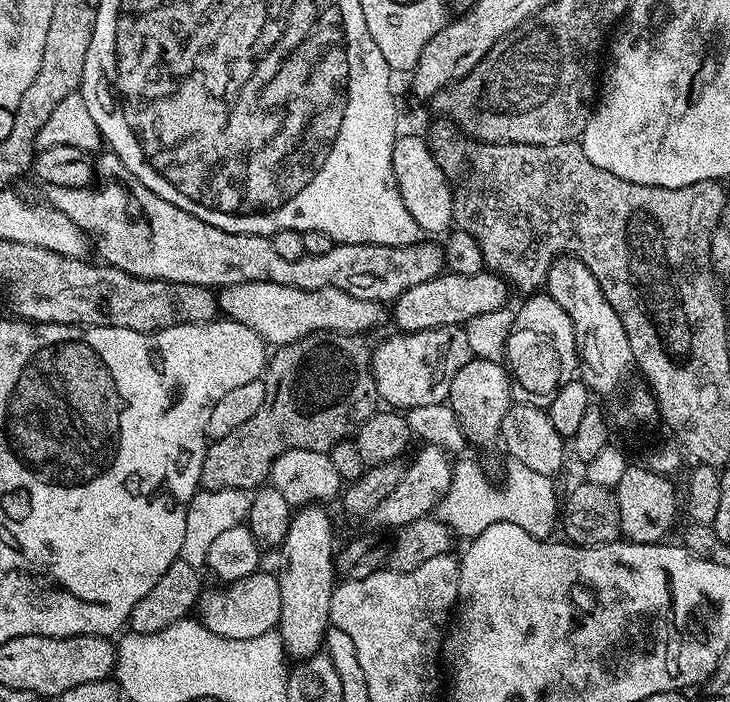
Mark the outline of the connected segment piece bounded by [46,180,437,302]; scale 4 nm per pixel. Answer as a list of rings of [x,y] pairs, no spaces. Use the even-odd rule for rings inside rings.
[[[108,180],[101,188],[92,187],[52,188],[46,200],[49,205],[61,211],[66,218],[76,223],[81,231],[90,237],[94,252],[101,256],[99,259],[105,265],[112,265],[118,270],[132,276],[140,276],[144,280],[169,280],[183,284],[197,284],[211,290],[229,288],[234,284],[246,283],[250,280],[269,280],[272,283],[282,283],[284,286],[298,287],[306,291],[318,290],[322,287],[340,287],[354,298],[392,302],[392,292],[388,292],[388,288],[376,288],[376,284],[388,284],[384,276],[392,276],[392,272],[396,272],[396,284],[412,285],[412,252],[420,252],[420,256],[428,260],[424,268],[432,268],[432,264],[436,264],[437,245],[435,243],[428,248],[417,248],[415,244],[408,244],[408,252],[396,252],[396,268],[388,268],[388,264],[380,260],[380,252],[388,252],[388,246],[381,244],[336,244],[330,250],[326,250],[326,254],[317,256],[300,254],[297,255],[297,260],[292,260],[293,258],[288,256],[279,256],[267,236],[243,236],[237,232],[227,232],[224,236],[220,236],[222,230],[194,218],[194,214],[178,206],[167,204],[159,195],[152,196],[148,200],[148,220],[132,221],[132,196],[128,193],[126,185],[119,184],[116,180]]]

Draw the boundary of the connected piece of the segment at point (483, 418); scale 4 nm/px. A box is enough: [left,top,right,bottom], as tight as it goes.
[448,357,512,446]

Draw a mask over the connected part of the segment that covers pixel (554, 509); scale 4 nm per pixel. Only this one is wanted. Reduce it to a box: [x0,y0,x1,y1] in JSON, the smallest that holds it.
[434,458,558,540]

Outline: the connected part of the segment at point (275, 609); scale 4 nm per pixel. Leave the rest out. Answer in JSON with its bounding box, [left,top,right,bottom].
[199,570,282,640]

